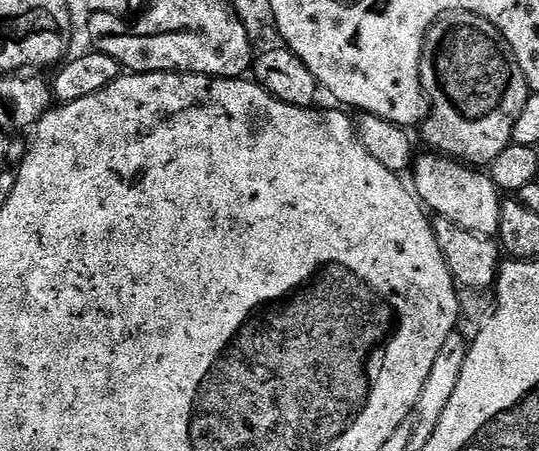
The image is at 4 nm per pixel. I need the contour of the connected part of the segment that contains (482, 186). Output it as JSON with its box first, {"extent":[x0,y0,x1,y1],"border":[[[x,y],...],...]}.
{"extent":[411,152,503,235],"border":[[[436,152],[425,153],[429,154],[423,155],[422,158],[420,155],[411,170],[416,197],[430,211],[433,209],[434,215],[451,220],[455,226],[462,226],[465,230],[470,230],[472,234],[496,235],[499,230],[499,215],[503,198],[488,173]]]}

